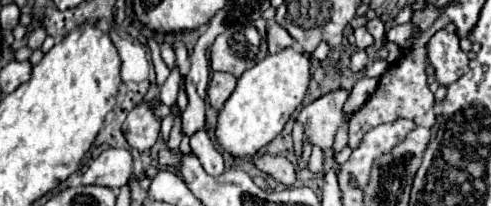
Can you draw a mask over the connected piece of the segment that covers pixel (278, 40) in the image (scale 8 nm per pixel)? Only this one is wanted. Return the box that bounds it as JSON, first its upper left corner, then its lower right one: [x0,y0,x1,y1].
[268,21,294,53]

